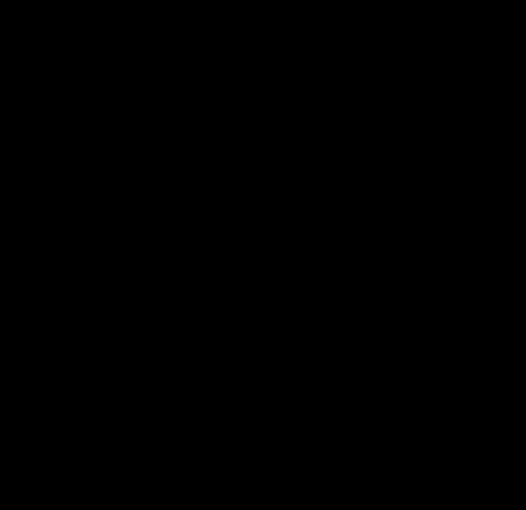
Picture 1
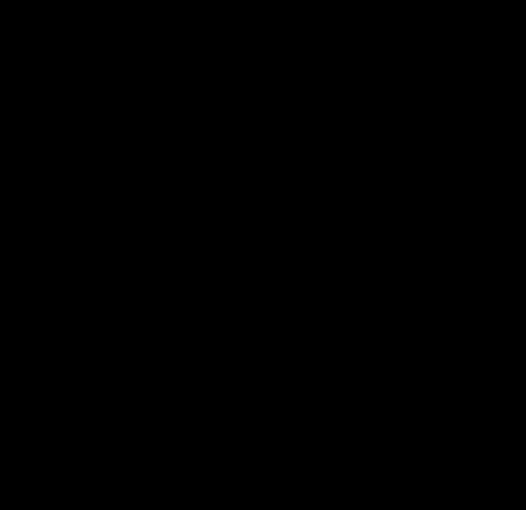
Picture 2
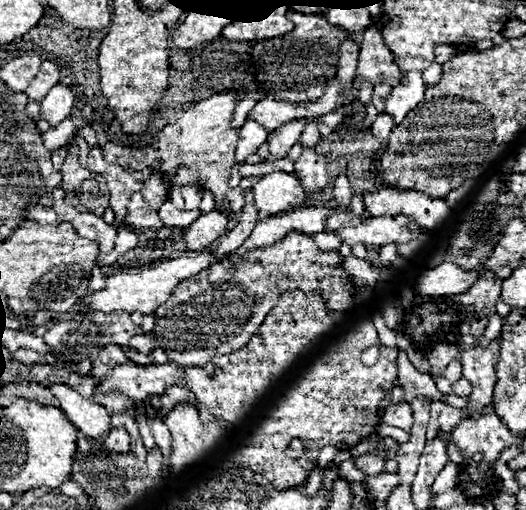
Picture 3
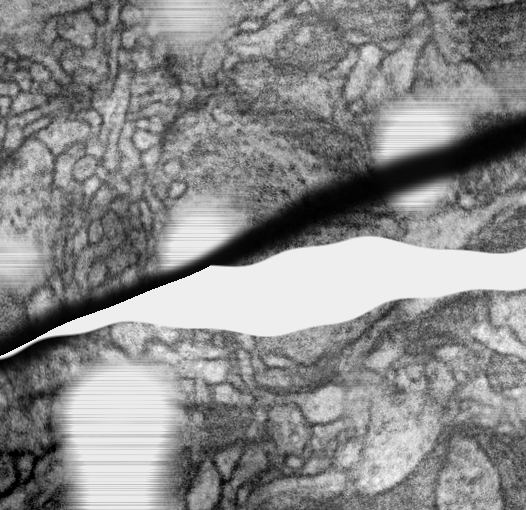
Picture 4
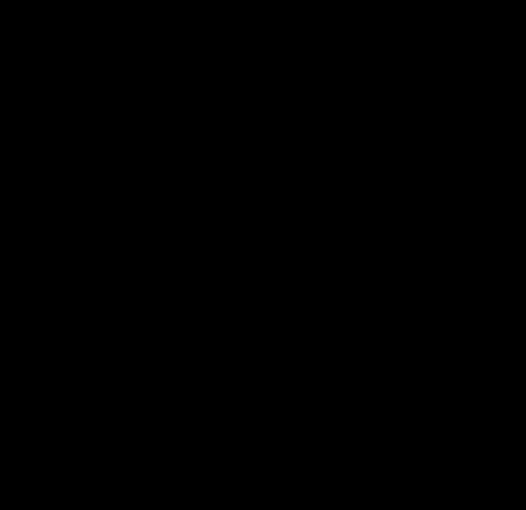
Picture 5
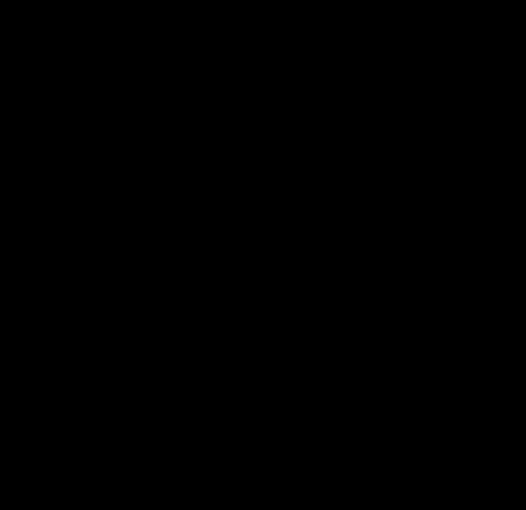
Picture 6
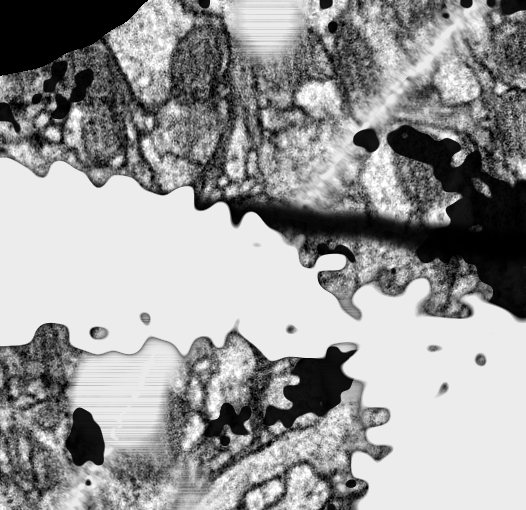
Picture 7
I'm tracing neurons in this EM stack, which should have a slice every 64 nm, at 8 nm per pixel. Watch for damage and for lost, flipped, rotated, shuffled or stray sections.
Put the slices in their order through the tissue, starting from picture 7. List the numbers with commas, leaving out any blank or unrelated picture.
7, 3, 4

